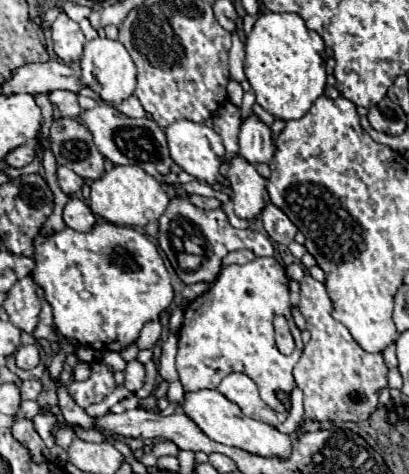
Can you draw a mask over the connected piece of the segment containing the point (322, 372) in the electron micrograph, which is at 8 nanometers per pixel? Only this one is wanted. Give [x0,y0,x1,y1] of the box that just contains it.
[293,274,387,422]

